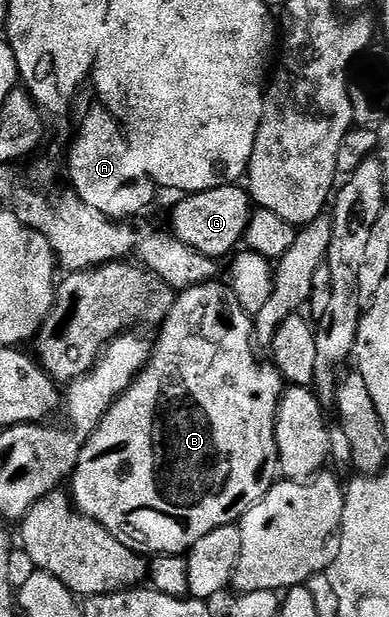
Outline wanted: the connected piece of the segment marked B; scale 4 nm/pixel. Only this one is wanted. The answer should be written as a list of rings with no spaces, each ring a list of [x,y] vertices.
[[[218,282],[202,283],[188,291],[176,294],[173,309],[158,328],[159,340],[154,340],[151,348],[151,358],[147,366],[140,371],[139,376],[132,381],[129,389],[125,389],[117,397],[117,401],[107,410],[96,429],[85,441],[79,454],[79,460],[73,474],[70,476],[70,498],[80,515],[87,515],[106,529],[117,541],[121,541],[131,551],[144,557],[157,555],[183,555],[190,551],[205,533],[213,533],[213,529],[230,527],[238,524],[243,515],[263,500],[269,486],[267,470],[276,466],[279,450],[275,444],[275,413],[279,408],[280,398],[285,390],[285,380],[274,366],[262,367],[257,356],[251,352],[253,348],[253,327],[248,316],[237,313],[236,308],[226,299],[225,291],[218,287]]]

